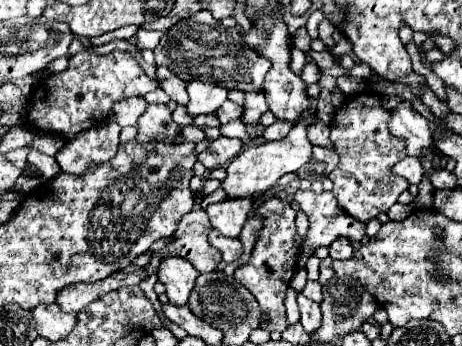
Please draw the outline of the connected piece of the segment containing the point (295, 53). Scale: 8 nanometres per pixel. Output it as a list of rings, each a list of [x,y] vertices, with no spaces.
[[[294,47],[294,49],[292,49],[292,61],[290,61],[290,65],[292,65],[292,71],[296,71],[296,73],[302,73],[302,69],[306,67],[306,63],[308,63],[308,57],[306,57],[306,53]]]

